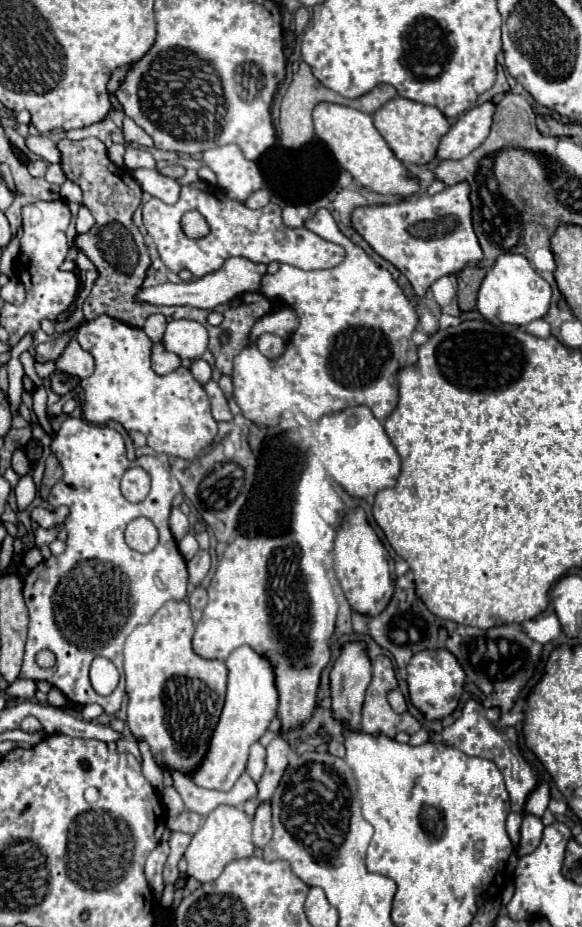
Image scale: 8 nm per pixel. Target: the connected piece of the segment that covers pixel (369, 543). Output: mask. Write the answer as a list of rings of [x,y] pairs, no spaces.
[[[360,508],[348,514],[336,532],[334,572],[350,608],[364,616],[378,616],[388,606],[394,594],[394,584],[396,584],[394,560],[390,558],[388,550],[384,548],[376,532],[368,526],[364,510]]]

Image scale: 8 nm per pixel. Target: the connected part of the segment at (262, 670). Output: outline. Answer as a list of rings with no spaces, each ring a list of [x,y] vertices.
[[[240,646],[228,656],[226,666],[228,666],[228,690],[224,708],[214,728],[202,764],[190,774],[190,778],[198,786],[224,792],[234,786],[240,774],[244,774],[248,762],[248,748],[266,732],[268,722],[276,716],[278,708],[278,692],[274,686],[274,676],[268,660],[264,660],[248,646]]]

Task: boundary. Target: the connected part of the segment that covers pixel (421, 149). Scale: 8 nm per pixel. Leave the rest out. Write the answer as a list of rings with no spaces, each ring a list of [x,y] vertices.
[[[400,96],[388,100],[380,110],[376,110],[372,114],[372,120],[376,130],[382,134],[382,138],[388,142],[390,150],[402,164],[430,164],[436,156],[440,138],[450,130],[446,116],[438,108],[418,104]]]

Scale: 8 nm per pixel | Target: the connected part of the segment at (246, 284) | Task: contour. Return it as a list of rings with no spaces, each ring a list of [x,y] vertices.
[[[228,258],[222,268],[198,278],[198,280],[190,280],[190,282],[178,282],[178,284],[160,284],[154,288],[144,288],[138,294],[140,302],[150,302],[150,304],[158,304],[158,306],[194,306],[194,308],[204,308],[204,310],[214,310],[218,304],[230,302],[232,298],[244,294],[244,292],[258,292],[260,290],[260,282],[266,274],[266,264],[256,264],[248,258]]]

